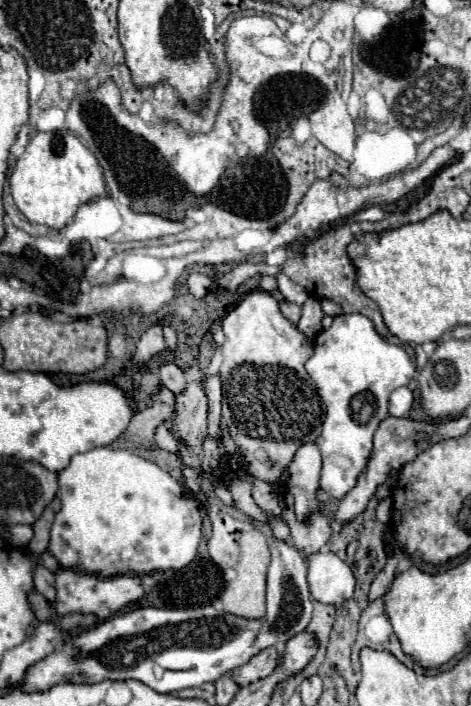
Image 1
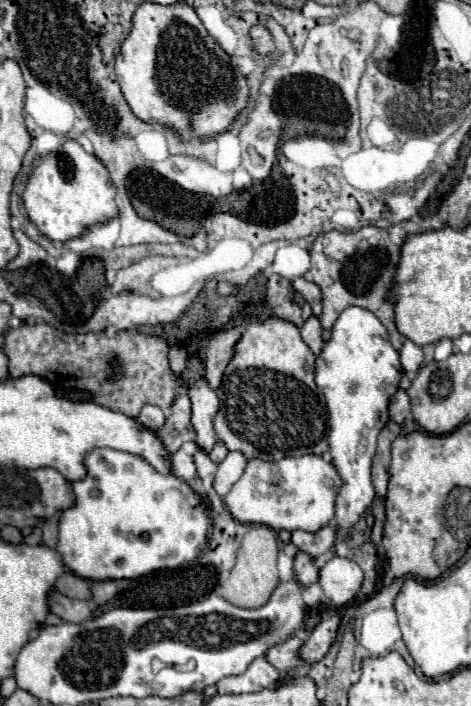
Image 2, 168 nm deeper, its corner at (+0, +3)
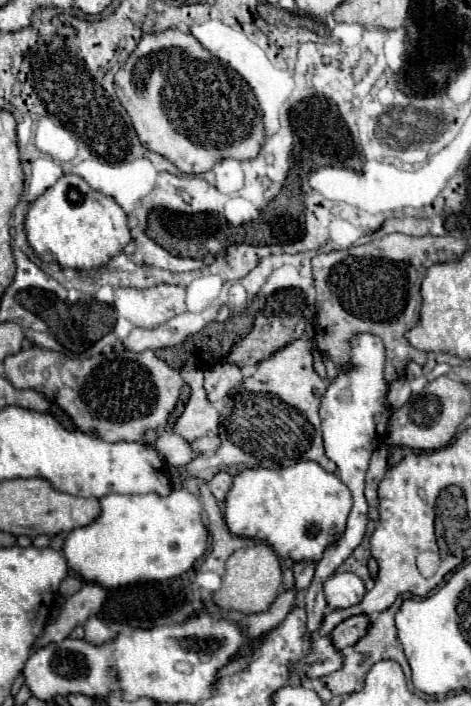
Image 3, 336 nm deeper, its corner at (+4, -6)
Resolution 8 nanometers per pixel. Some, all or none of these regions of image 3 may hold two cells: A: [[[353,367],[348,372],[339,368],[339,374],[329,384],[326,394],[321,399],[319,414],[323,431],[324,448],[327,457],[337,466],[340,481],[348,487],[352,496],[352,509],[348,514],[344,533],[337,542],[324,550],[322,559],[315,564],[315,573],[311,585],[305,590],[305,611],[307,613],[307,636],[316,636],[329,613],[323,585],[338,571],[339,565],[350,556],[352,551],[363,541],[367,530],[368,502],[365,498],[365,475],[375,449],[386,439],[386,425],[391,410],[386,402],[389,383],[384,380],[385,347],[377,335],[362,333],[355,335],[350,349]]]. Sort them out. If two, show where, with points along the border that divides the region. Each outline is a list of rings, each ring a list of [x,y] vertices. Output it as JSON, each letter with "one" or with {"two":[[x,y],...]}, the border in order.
{"A":"one"}

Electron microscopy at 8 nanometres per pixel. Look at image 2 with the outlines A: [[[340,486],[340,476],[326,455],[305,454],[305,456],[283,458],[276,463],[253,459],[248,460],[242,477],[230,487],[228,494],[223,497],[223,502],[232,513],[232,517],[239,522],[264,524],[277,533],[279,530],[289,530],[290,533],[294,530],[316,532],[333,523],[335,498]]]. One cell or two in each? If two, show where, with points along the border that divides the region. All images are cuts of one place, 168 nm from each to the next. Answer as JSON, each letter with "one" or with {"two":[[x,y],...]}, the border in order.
{"A":"one"}

